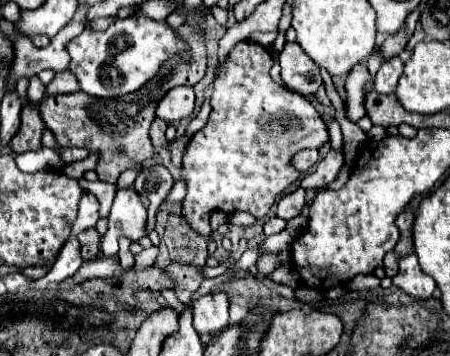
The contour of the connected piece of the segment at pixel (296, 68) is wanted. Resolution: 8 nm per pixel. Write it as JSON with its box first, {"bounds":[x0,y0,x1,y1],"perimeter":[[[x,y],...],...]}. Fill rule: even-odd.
{"bounds":[278,42,322,96],"perimeter":[[[296,42],[284,44],[284,50],[278,60],[282,68],[282,84],[288,90],[298,92],[302,96],[312,96],[322,86],[320,68],[312,62],[310,56],[306,56],[306,52]]]}

